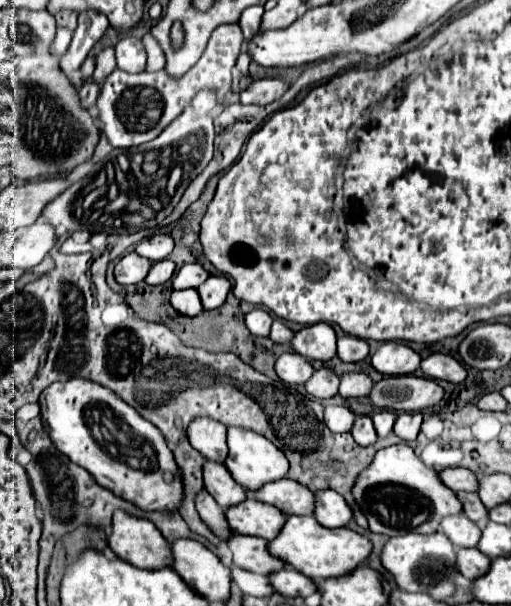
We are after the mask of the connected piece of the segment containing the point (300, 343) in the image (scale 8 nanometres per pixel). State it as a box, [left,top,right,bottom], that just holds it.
[291,323,337,361]

